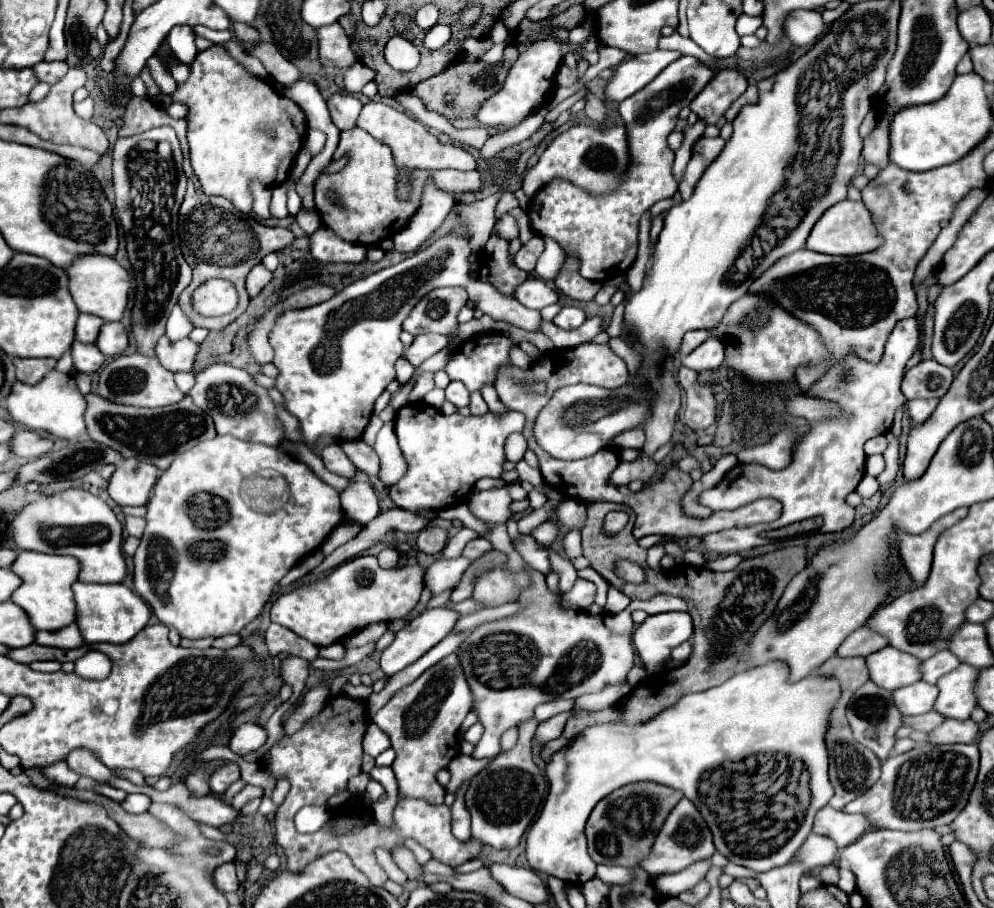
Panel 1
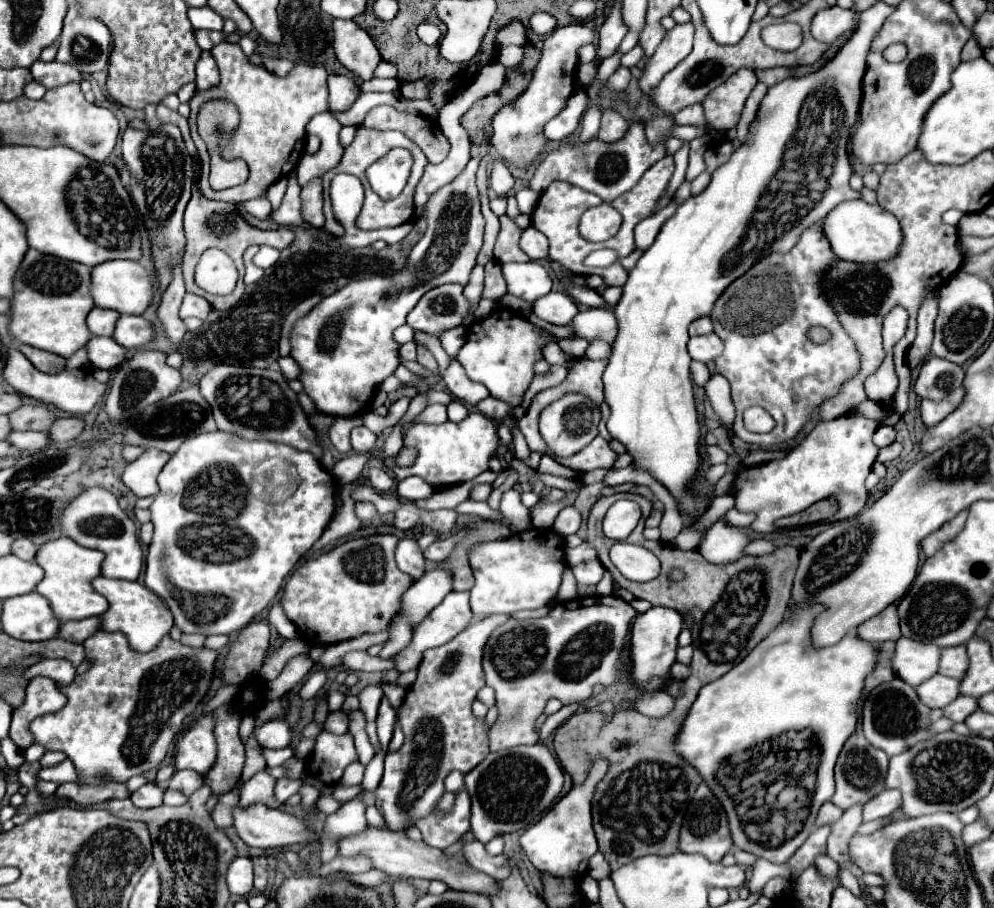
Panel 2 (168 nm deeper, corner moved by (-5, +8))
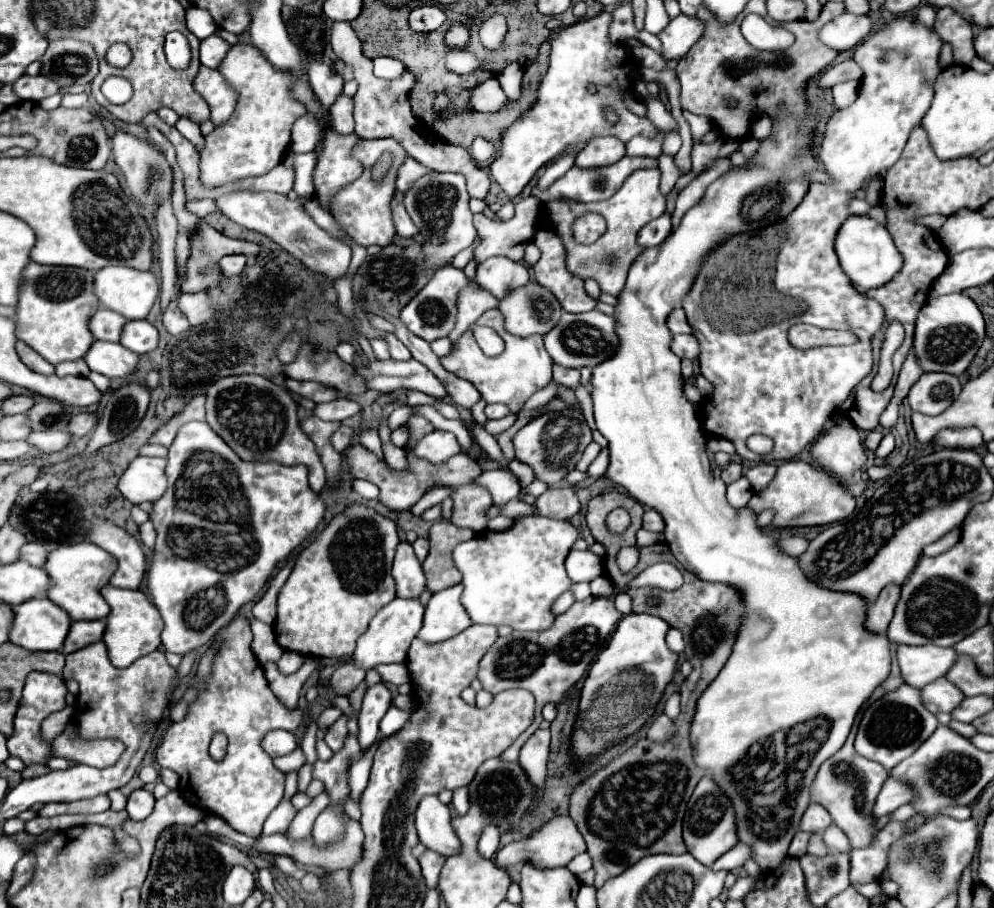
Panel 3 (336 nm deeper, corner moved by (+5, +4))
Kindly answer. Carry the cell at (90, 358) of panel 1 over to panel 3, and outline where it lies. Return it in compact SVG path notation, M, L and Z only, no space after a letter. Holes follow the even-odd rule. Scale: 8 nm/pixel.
M94 341L88 349L84 361L88 363L90 371L98 371L106 377L126 377L138 363L138 355L122 347L120 343L108 341Z

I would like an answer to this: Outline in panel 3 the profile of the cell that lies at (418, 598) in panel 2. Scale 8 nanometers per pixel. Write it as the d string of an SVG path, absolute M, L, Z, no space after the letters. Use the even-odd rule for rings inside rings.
M396 597L394 601L390 601L376 613L368 631L358 639L358 647L352 655L352 661L358 663L358 667L362 667L364 671L368 671L380 663L404 663L408 647L422 627L422 615L424 615L424 605L420 603L420 599L404 601L404 599Z

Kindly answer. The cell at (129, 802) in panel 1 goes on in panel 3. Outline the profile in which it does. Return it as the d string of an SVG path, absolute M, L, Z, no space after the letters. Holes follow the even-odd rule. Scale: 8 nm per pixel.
M136 789L130 793L128 797L128 805L126 805L126 811L128 811L128 817L134 819L134 821L140 821L140 819L146 819L152 809L154 809L154 795L146 789Z

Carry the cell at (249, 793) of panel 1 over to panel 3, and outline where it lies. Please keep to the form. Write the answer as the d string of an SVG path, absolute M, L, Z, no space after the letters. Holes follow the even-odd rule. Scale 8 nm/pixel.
M234 617L214 643L220 643L220 651L216 653L212 675L206 683L192 681L200 695L190 705L188 715L170 725L162 745L156 749L156 761L162 769L172 769L180 775L178 791L186 801L222 817L236 831L254 837L284 795L284 773L272 765L260 741L270 729L294 731L302 721L302 713L284 709L270 691L264 669L250 649L252 631L246 619ZM216 731L228 737L228 753L218 763L208 755L208 745Z

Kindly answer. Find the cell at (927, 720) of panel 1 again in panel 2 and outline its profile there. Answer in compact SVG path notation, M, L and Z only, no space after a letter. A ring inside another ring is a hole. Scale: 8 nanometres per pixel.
M958 697L956 701L952 701L946 709L944 709L944 717L960 723L964 721L968 715L972 715L978 709L978 701L972 697Z

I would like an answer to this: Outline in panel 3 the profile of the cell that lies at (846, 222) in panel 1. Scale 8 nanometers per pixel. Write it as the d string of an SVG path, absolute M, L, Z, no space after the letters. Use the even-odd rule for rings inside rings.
M850 215L838 229L834 247L844 273L858 291L886 285L886 281L890 281L902 267L902 255L898 253L888 229L868 215Z

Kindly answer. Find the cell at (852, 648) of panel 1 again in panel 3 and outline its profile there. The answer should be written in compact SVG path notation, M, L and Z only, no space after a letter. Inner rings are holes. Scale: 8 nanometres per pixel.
M890 585L890 587L882 589L878 601L874 601L874 605L868 607L866 621L864 621L866 631L870 631L874 635L884 635L886 633L886 629L892 621L892 615L894 615L898 593L900 593L900 587L896 587L896 585Z

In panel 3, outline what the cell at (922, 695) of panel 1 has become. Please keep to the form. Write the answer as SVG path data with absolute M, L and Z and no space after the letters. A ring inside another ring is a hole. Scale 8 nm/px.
M940 677L940 679L932 681L932 683L928 683L926 687L922 687L920 693L922 693L924 707L930 713L938 713L938 711L950 713L964 699L962 691L956 685L952 685L946 677Z

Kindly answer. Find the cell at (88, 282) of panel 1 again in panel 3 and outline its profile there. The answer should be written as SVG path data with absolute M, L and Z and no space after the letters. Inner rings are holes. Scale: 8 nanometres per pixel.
M106 267L94 275L94 295L98 301L126 319L146 319L158 295L158 281L150 271L136 271L130 267Z

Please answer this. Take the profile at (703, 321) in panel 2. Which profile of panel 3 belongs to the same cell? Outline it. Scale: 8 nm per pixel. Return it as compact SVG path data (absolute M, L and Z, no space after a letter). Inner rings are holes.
M674 309L674 313L670 315L668 325L670 325L670 331L672 331L674 335L678 335L678 333L690 335L690 333L692 333L692 327L690 327L686 315L684 315L684 309Z

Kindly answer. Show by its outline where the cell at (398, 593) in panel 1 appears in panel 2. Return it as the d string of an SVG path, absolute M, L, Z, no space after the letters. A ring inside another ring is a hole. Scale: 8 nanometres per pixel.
M374 533L360 539L350 539L294 569L284 587L282 605L288 619L296 625L298 637L308 647L326 647L330 643L356 639L366 633L384 631L390 625L394 613L398 613L400 595L408 589L408 585L412 585L412 577L402 573L394 563L394 539L382 539L382 535Z

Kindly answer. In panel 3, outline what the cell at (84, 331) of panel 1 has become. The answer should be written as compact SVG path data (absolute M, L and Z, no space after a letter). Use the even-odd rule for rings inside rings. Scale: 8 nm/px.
M98 309L88 321L88 329L98 341L118 341L124 323L126 319L122 315L110 309Z

